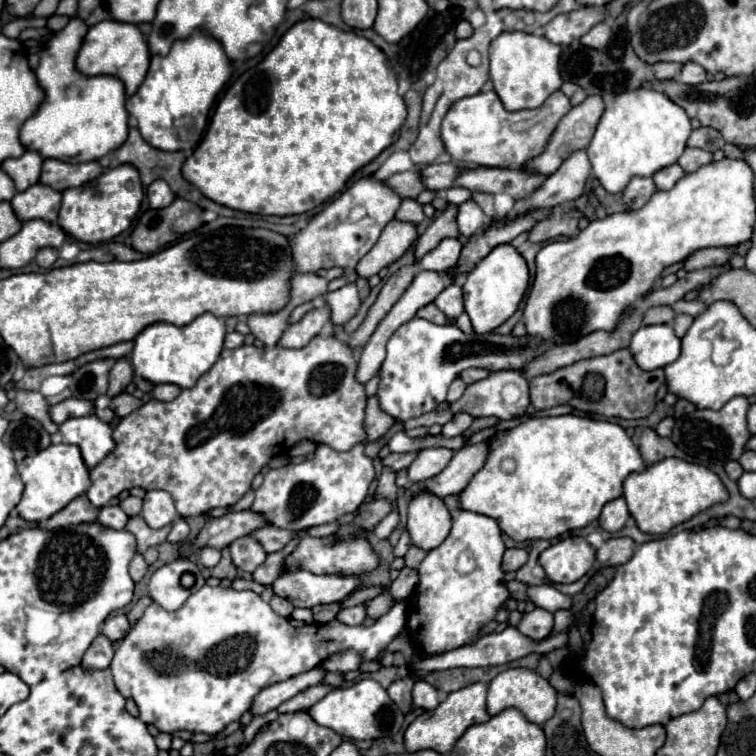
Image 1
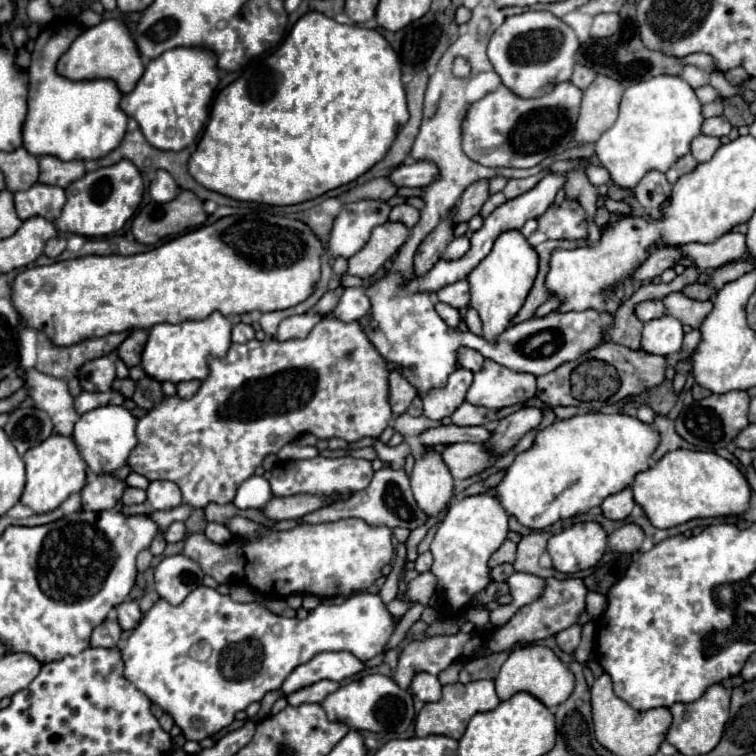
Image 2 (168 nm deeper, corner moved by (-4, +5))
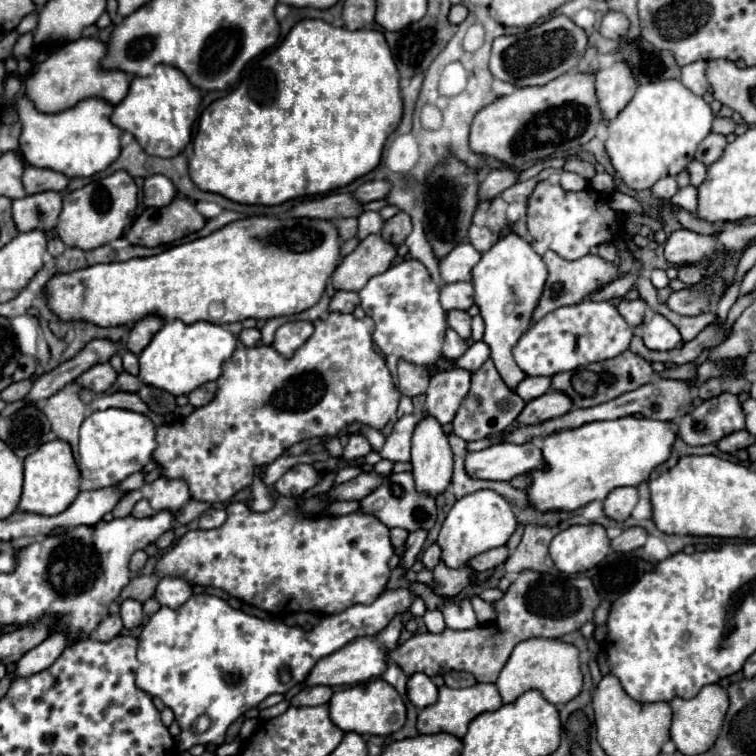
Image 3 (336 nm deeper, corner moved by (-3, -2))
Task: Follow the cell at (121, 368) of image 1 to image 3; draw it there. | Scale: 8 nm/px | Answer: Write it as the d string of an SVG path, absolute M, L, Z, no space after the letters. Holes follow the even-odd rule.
M149 316L149 318L137 322L137 324L131 328L131 332L129 332L127 350L139 356L139 354L147 348L147 344L151 342L151 338L155 336L155 332L157 332L161 326L163 326L163 320L157 318L157 316Z

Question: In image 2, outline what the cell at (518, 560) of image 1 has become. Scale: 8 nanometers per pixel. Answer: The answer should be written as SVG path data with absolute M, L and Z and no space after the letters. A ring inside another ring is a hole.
M506 539L500 549L496 549L496 553L492 553L488 565L490 567L496 567L496 565L502 565L502 563L512 563L516 557L516 543L512 543L510 539Z

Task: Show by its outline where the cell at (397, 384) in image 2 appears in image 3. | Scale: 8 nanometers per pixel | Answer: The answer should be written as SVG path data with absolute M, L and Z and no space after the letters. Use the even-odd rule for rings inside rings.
M399 362L399 382L397 388L401 396L421 396L427 390L427 380L429 380L429 370L427 368L415 368L415 364Z

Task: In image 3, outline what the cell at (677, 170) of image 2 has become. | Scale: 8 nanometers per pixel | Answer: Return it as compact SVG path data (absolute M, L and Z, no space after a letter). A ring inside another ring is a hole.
M691 160L685 170L689 172L691 186L699 186L705 180L705 176L707 176L707 166L703 162L699 162L699 160Z

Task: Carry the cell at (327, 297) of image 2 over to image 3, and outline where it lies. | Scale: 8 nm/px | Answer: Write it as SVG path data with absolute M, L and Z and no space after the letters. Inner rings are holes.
M339 290L335 292L335 296L331 298L329 304L329 312L353 312L353 308L359 304L359 296L355 292L345 292Z

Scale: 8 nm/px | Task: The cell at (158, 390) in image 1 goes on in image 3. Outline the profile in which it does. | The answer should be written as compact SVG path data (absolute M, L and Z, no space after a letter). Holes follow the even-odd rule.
M207 382L207 384L195 388L195 390L189 394L189 404L195 406L195 408L199 408L199 406L207 404L207 402L215 396L215 392L217 392L217 384L215 384L215 382Z

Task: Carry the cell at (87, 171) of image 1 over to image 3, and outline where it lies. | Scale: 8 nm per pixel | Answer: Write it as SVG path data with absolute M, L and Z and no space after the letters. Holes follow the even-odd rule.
M27 166L25 174L23 174L23 184L29 194L37 194L37 192L45 192L45 190L63 192L69 186L69 178L61 172L49 170L49 168Z

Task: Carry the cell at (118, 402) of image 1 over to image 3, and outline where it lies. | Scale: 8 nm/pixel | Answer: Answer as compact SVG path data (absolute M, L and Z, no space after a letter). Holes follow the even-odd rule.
M127 372L119 374L115 384L111 386L109 392L137 392L141 388L141 380L137 376L131 376Z

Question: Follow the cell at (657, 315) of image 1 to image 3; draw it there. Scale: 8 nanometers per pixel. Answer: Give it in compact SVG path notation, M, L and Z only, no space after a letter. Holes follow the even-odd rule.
M639 298L639 300L621 300L619 306L617 306L617 310L619 310L619 314L625 318L625 322L635 328L635 326L641 326L641 324L645 322L649 306L647 306L647 302L641 300L641 298Z

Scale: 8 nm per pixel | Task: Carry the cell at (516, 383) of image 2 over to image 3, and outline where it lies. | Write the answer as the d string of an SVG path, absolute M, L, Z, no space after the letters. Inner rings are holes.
M547 376L525 378L513 392L515 392L523 402L529 402L529 400L535 400L535 398L543 396L543 394L549 390L549 384L551 384L551 378L547 378Z

